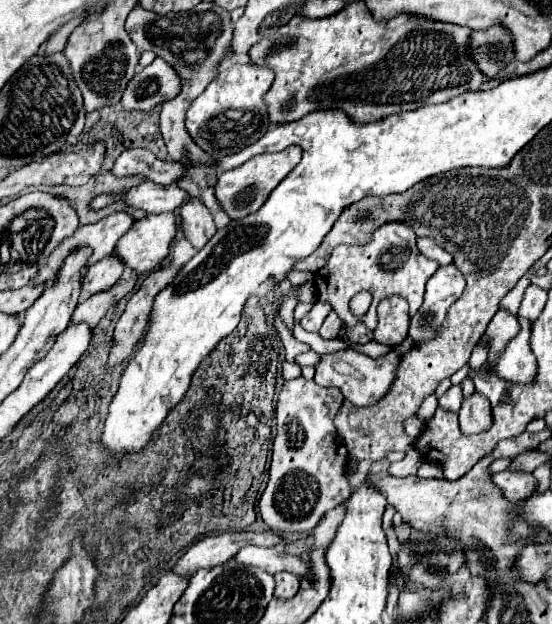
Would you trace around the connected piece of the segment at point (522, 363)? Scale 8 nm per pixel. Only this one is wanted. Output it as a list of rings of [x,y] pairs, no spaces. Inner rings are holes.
[[[524,318],[520,320],[520,332],[516,338],[512,338],[504,352],[488,364],[492,374],[498,374],[500,378],[514,380],[514,382],[528,382],[532,374],[536,374],[536,358],[532,358],[532,350],[528,346],[528,334],[530,334],[530,322]]]

